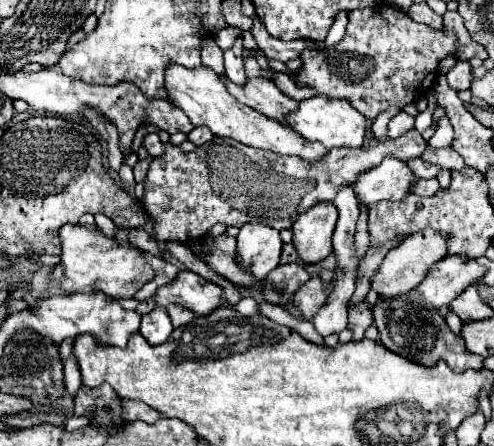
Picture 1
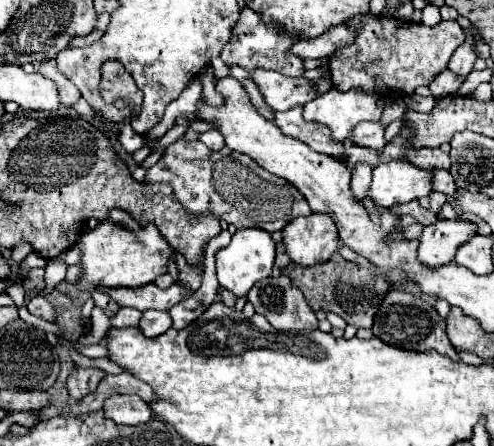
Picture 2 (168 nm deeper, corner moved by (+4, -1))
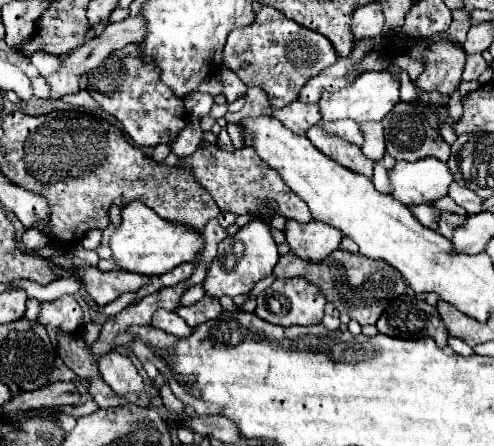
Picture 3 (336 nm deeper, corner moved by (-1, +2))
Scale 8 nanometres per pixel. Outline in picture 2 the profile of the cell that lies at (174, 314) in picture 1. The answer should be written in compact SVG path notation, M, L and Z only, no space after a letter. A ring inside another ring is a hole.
M221 230L221 234L217 234L215 238L211 238L207 242L207 250L205 250L205 282L201 284L201 288L187 300L181 300L179 304L175 304L175 308L169 310L171 318L173 318L173 328L183 330L187 328L191 322L195 322L213 302L217 296L217 276L215 276L215 250L225 246L231 240L229 230Z

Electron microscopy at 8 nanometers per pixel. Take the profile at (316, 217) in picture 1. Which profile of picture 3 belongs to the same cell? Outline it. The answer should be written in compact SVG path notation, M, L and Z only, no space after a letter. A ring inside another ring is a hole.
M292 219L286 223L284 235L292 253L304 261L322 261L332 251L340 249L340 241L344 237L336 227L328 223L298 223Z

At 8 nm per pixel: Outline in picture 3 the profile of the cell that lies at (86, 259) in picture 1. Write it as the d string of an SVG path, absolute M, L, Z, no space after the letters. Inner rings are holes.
M134 201L122 209L122 223L110 237L110 249L112 259L120 269L148 277L160 277L180 263L196 261L200 251L200 235L192 233L192 229L180 229L180 225L172 225L170 221L156 217L156 213L152 213L152 209L148 209L144 203Z

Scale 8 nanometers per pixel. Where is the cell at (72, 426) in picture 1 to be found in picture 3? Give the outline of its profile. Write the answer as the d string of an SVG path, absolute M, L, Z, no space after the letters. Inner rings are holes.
M116 351L108 353L108 357L100 357L100 373L116 395L124 397L128 393L138 393L136 405L142 409L150 407L150 399L146 395L144 381L128 357L124 357Z

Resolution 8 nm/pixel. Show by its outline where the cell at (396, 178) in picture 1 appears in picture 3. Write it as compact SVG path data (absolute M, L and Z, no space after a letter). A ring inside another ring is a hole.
M426 157L420 161L396 161L388 171L390 195L402 201L406 207L440 199L448 193L448 185L454 181L446 163Z

